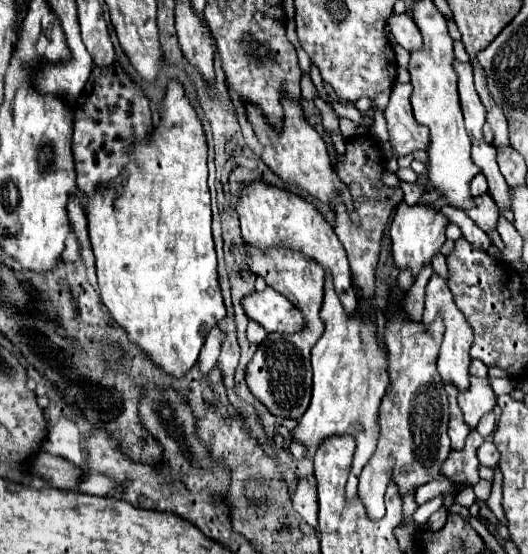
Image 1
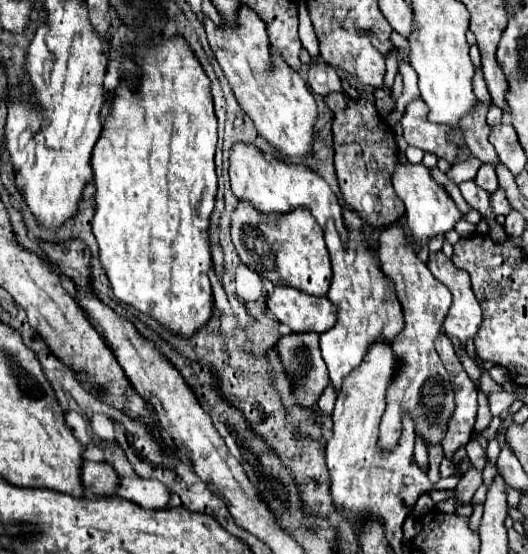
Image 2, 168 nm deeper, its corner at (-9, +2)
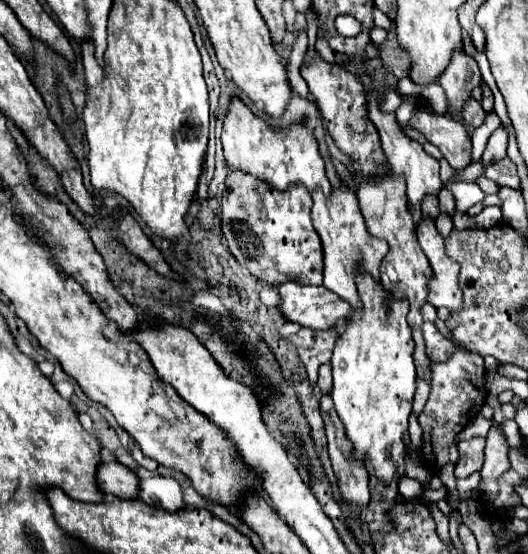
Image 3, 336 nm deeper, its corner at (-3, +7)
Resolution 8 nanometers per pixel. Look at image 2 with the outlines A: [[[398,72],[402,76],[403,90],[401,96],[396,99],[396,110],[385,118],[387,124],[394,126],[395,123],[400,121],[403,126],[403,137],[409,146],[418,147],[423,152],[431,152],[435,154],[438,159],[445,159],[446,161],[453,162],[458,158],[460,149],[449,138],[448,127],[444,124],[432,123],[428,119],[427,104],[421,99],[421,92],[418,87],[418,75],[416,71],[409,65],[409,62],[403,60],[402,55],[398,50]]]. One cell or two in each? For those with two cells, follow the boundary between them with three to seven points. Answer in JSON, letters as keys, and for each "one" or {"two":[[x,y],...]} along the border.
{"A":{"two":[[420,99],[414,99],[405,108],[400,116],[400,120]]}}

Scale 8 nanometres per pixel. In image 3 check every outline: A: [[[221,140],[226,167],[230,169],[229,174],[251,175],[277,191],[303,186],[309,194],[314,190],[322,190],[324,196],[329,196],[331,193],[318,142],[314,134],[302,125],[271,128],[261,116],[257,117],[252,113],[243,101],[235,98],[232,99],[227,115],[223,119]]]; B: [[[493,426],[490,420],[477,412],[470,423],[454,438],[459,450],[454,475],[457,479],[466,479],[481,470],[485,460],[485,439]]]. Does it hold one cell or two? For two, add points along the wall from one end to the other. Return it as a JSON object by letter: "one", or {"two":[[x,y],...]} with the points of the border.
{"A":"one","B":{"two":[[484,439],[481,436],[476,436],[463,439],[457,444]]}}

